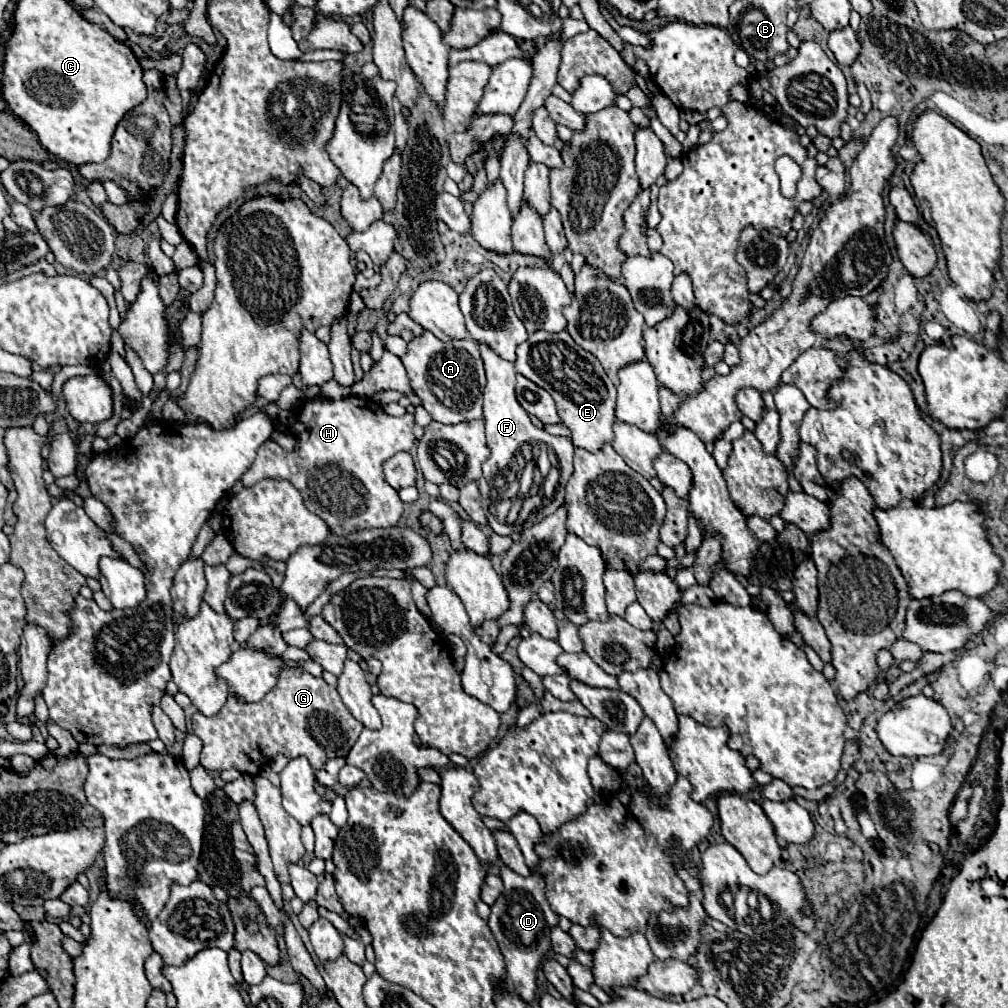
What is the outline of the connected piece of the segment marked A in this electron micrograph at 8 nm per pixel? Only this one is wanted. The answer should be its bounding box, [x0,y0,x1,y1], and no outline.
[400,331,486,425]

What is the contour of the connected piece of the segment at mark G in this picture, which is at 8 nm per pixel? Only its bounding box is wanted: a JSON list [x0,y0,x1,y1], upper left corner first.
[192,667,362,775]

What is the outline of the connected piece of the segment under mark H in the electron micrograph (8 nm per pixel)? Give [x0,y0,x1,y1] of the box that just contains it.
[242,397,416,535]

